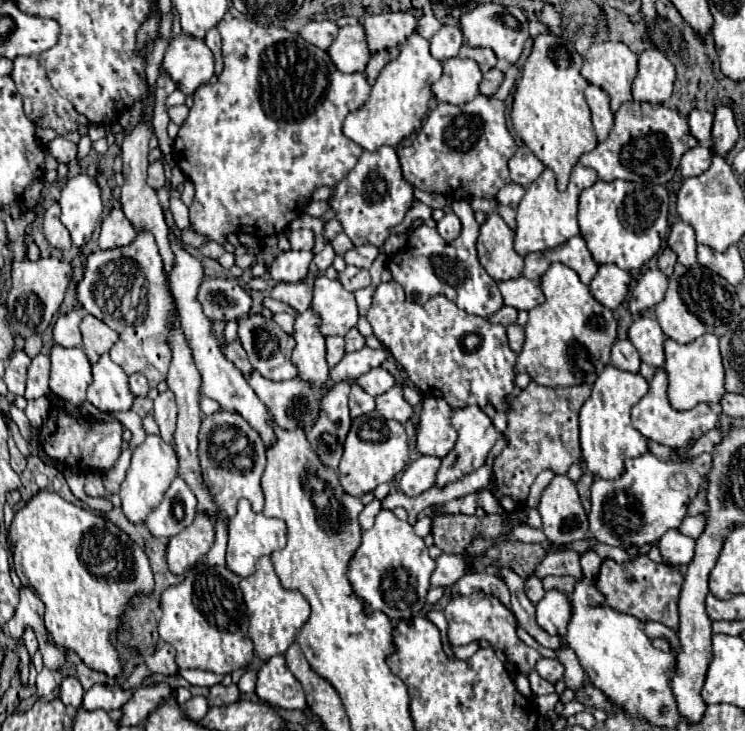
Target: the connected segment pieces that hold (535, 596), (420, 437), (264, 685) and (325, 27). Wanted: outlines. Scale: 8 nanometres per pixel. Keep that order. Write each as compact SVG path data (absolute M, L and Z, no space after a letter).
M531 575L531 577L525 581L525 595L529 597L529 601L531 601L531 603L539 603L539 601L543 599L545 589L543 589L543 585L541 585L541 579L539 579L539 577Z
M425 397L417 427L417 451L443 459L455 445L457 431L451 425L451 407L445 399Z
M273 655L259 669L257 689L261 701L283 707L283 709L303 709L305 707L305 691L295 675L289 671L283 655Z
M309 21L309 23L305 23L305 25L299 29L299 35L301 35L305 41L313 43L315 47L327 49L329 43L335 39L337 31L339 31L339 27L337 27L335 23L331 23L331 21Z

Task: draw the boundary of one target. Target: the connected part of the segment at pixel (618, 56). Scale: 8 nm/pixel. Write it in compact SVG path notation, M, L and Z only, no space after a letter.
M591 43L583 57L581 75L605 89L611 97L611 111L615 113L623 101L631 99L631 83L637 75L637 55L623 43Z

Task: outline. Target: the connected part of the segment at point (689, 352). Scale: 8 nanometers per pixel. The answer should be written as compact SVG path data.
M701 335L691 343L677 343L673 339L665 339L665 371L669 375L669 403L679 409L687 411L693 409L697 403L719 403L725 395L723 387L723 363L719 353L719 339L717 335Z

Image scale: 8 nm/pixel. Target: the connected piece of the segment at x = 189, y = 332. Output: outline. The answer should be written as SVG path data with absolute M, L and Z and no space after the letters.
M167 209L165 211L165 221L169 225L169 239L171 239L171 249L175 253L175 265L173 265L173 271L169 273L169 281L171 281L171 291L175 295L175 301L177 301L177 311L179 311L179 317L181 317L181 329L189 341L189 347L193 351L193 361L195 361L195 367L199 369L201 373L201 395L205 397L211 397L215 399L225 411L235 411L239 413L259 435L261 439L271 445L275 441L273 437L273 429L269 427L269 411L267 407L257 399L255 391L247 385L245 377L241 375L241 371L237 371L237 367L225 357L223 353L223 343L221 339L215 335L213 331L213 321L205 317L203 309L201 309L201 303L197 301L197 291L199 291L199 285L203 281L203 265L199 259L195 259L189 251L185 251L185 247L181 245L179 239L173 237L171 233L171 227L173 227L173 215L171 211Z

